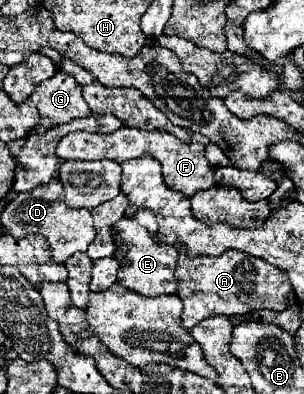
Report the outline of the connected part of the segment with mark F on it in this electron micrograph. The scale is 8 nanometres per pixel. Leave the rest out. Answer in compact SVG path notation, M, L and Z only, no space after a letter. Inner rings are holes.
M120 128L112 134L90 134L90 132L72 132L66 134L58 146L56 154L62 160L116 160L124 162L139 158L144 154L154 154L164 172L164 184L170 190L176 190L188 198L192 198L200 190L208 190L214 186L214 166L204 156L204 144L184 144L170 132L160 130L143 131L138 128Z

